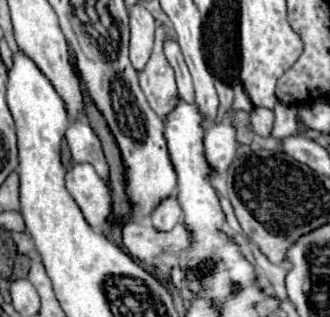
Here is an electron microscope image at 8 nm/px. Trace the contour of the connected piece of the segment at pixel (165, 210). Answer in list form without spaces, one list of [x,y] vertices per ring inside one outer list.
[[[171,195],[171,199],[163,199],[163,203],[159,203],[159,207],[155,207],[155,211],[151,213],[153,225],[163,231],[173,229],[173,225],[181,217],[183,217],[183,209],[179,207],[179,201],[175,199],[175,195]]]

